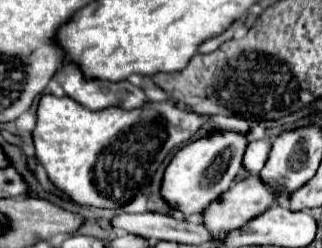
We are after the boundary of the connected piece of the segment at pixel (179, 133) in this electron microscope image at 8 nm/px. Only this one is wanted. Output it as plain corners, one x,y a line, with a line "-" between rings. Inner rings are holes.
42,95
38,105
38,121
34,127
34,147
36,147
36,157
42,161
50,181
58,189
68,193
72,201
80,205
118,209
132,203
138,195
144,193
142,189
150,187
154,171
170,153
170,149
186,143
202,127
202,123
204,123
202,117
198,117
196,113
180,111
174,101
162,101
162,103
148,101
148,105
142,105
132,111
124,111
122,107
110,107
92,113
90,109
78,105
78,101
72,101
66,95
64,97
-
102,153
104,153
104,165
98,165

